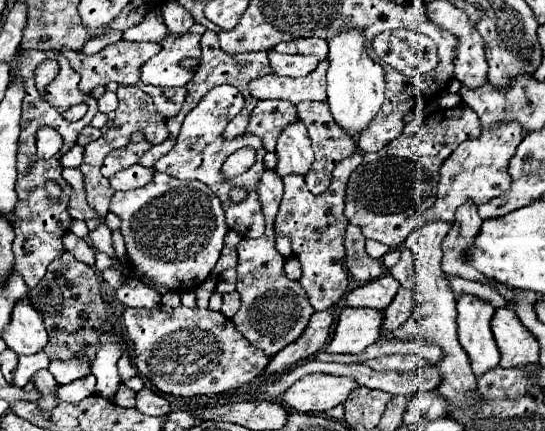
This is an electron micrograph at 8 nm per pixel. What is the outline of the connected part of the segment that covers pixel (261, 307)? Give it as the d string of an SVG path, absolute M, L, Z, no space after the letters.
M264 171L262 179L258 183L258 195L260 195L260 203L262 203L262 213L266 217L266 231L258 239L242 239L236 247L238 249L236 291L240 293L242 307L232 317L232 321L234 321L236 329L254 347L262 349L268 357L276 355L280 349L284 349L286 345L296 341L304 333L304 329L314 313L304 287L298 281L290 281L286 277L284 257L276 249L276 237L272 231L272 223L274 223L274 217L278 213L278 207L280 207L282 195L284 195L282 191L284 191L282 179L276 175L276 171Z

